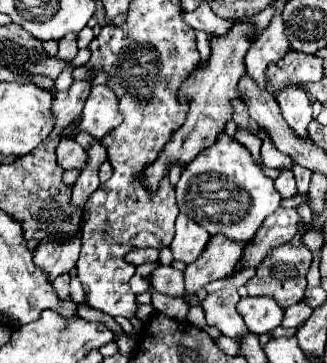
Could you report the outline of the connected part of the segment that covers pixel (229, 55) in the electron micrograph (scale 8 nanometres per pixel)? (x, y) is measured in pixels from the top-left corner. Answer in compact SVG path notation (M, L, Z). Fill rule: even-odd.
M239 23L235 25L235 29L231 29L231 33L227 33L225 37L215 37L211 39L211 57L207 61L205 67L199 67L193 77L189 77L181 89L179 89L179 97L181 101L189 103L189 115L187 121L181 129L177 129L177 133L173 133L171 141L165 145L161 157L143 173L149 189L157 189L159 181L169 173L171 163L181 163L187 165L189 161L193 161L193 157L197 157L197 153L201 153L201 149L213 145L215 135L223 131L225 123L231 119L231 99L239 97L237 93L237 83L245 73L245 53L251 47L249 35L251 33L251 25Z

